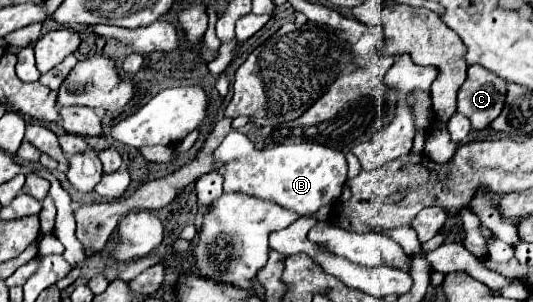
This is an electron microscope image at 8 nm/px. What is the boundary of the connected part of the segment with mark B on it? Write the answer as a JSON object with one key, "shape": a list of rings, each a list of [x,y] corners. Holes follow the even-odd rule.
{"shape":[[[233,130],[213,152],[215,174],[223,176],[223,192],[241,192],[243,182],[247,184],[247,196],[255,196],[261,200],[273,200],[275,204],[303,214],[315,214],[315,210],[335,202],[347,182],[347,160],[345,154],[323,144],[281,144],[275,148],[259,150],[253,142]],[[247,166],[247,170],[239,170]]]}

